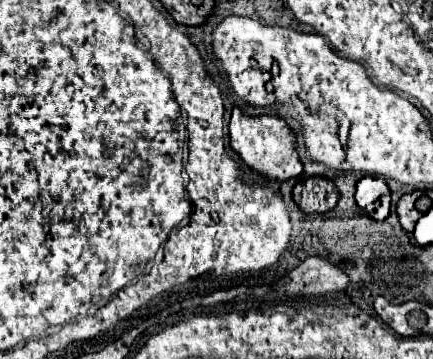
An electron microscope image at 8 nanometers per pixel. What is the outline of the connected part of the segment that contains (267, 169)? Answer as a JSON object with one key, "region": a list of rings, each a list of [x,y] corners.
{"region":[[[239,106],[233,108],[233,116],[229,122],[229,136],[231,148],[245,160],[245,164],[259,174],[277,180],[289,180],[303,174],[303,162],[295,152],[295,132],[287,126],[287,122],[277,114],[263,114],[263,116],[249,116]]]}

